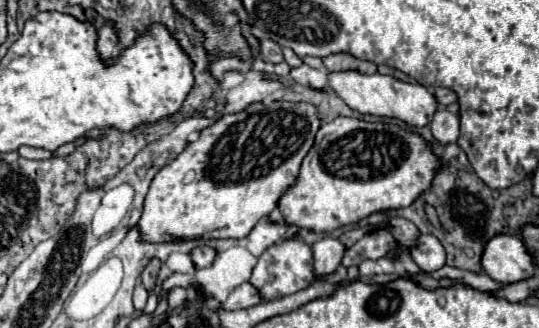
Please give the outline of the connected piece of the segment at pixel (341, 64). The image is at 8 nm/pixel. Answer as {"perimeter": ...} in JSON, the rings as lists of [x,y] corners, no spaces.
{"perimeter":[[[334,53],[330,57],[324,59],[324,67],[328,69],[328,73],[334,71],[360,71],[360,73],[376,73],[376,65],[370,61],[360,61],[348,53]]]}

